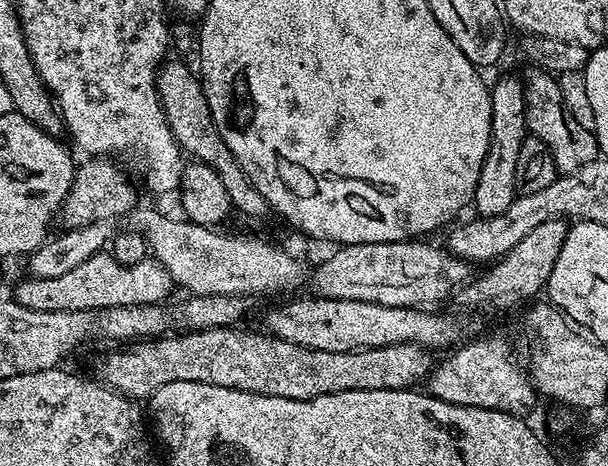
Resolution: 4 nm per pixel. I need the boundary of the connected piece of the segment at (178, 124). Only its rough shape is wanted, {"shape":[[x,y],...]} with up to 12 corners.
{"shape":[[167,61],[156,88],[181,151],[210,165],[248,218],[269,215],[218,134],[203,83]]}

